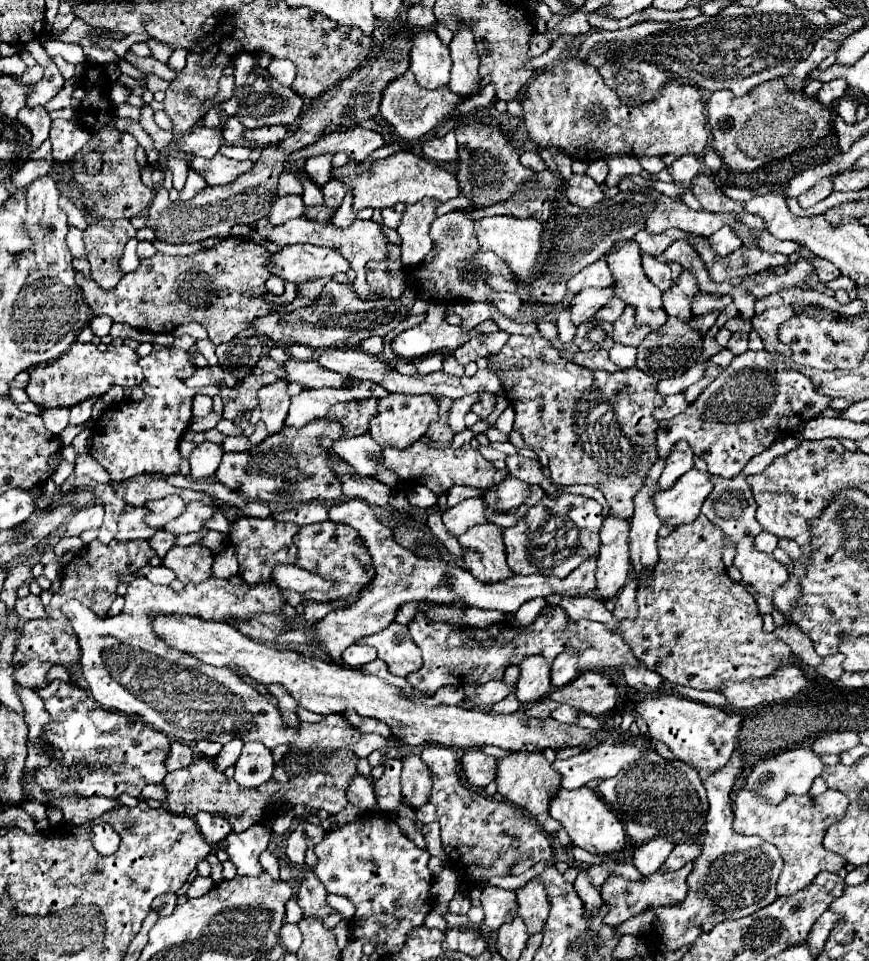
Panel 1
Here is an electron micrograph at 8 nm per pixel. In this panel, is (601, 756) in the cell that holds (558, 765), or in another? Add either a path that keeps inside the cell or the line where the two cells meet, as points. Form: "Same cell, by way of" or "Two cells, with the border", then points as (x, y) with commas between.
Same cell, by way of (567, 762)

